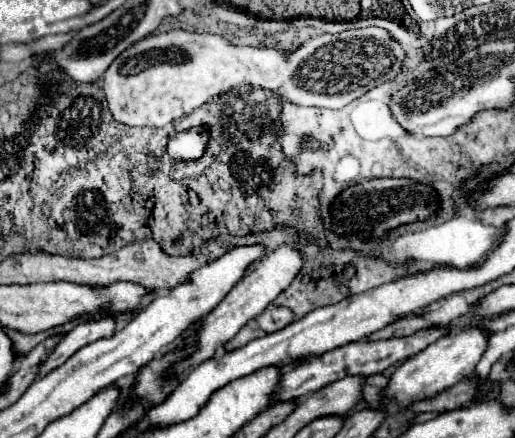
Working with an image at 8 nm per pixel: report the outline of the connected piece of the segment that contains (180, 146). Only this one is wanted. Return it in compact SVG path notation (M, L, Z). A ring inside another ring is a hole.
M196 126L184 132L176 132L176 136L172 136L166 144L166 156L176 162L200 160L206 152L208 138L208 126Z

